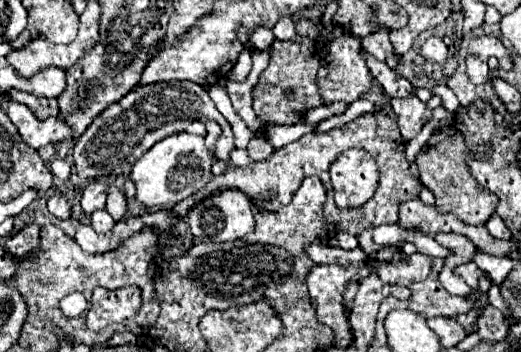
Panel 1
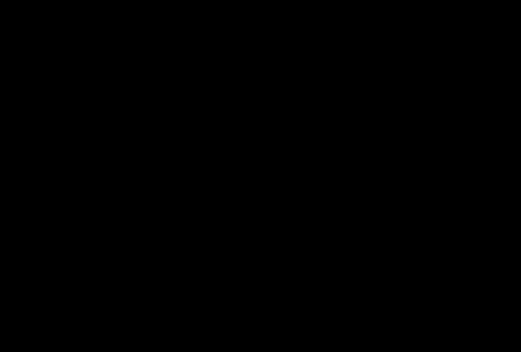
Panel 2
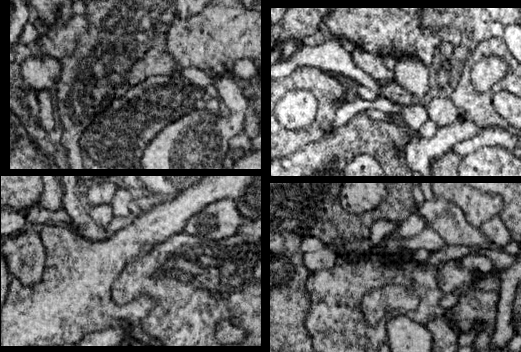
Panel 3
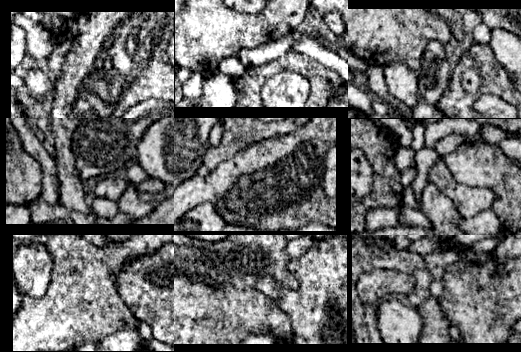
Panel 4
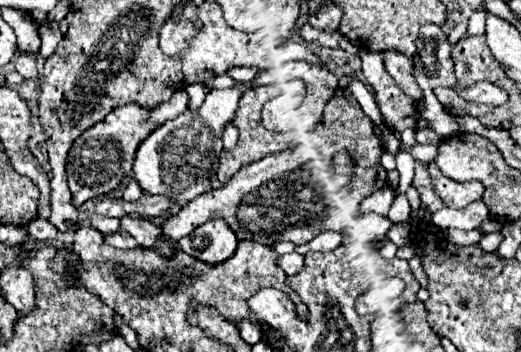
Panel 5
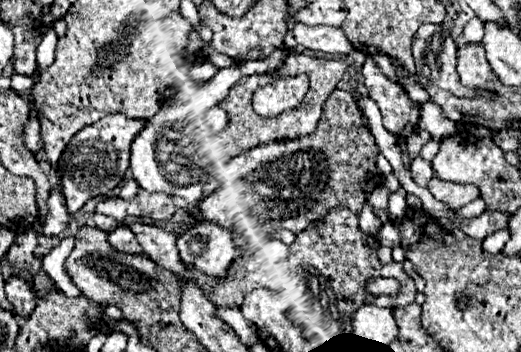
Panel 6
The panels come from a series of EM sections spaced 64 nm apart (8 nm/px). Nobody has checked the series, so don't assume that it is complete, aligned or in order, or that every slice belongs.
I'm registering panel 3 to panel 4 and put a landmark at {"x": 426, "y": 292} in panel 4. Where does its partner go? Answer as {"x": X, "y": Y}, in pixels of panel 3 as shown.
{"x": 431, "y": 309}

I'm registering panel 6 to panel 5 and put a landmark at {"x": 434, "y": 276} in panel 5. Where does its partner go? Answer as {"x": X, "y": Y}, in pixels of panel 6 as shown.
{"x": 434, "y": 277}

